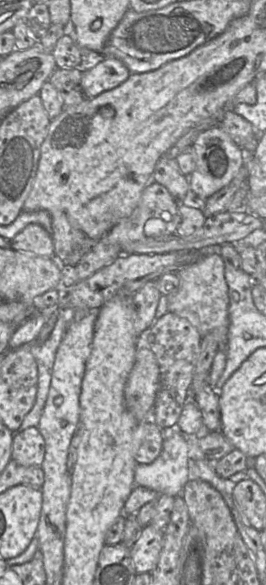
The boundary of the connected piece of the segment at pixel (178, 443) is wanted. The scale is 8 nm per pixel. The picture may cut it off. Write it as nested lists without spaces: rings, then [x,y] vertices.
[[[177,428],[163,430],[165,434],[160,455],[150,464],[137,464],[134,471],[134,484],[156,491],[159,495],[182,496],[189,481],[187,437]]]

